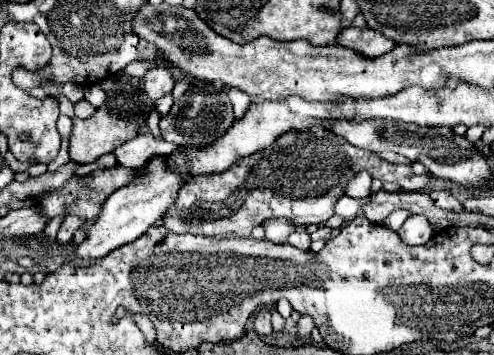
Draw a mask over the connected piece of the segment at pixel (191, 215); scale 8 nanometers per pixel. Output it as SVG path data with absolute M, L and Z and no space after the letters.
M312 126L310 130L290 130L288 134L282 134L276 142L272 142L272 146L240 158L234 166L230 166L224 172L200 174L198 178L188 182L184 190L180 190L180 200L176 200L176 206L168 210L168 214L164 216L164 226L168 226L168 230L176 230L178 234L184 232L204 236L238 234L240 238L248 238L254 226L260 226L264 220L270 218L288 218L296 226L322 224L334 214L334 204L338 202L338 198L344 196L346 184L360 170L370 172L372 178L378 178L382 182L394 182L402 190L422 190L428 178L408 176L410 172L408 164L390 164L370 150L358 150L356 146L344 142L344 138L332 134L332 130L326 130L324 126Z

